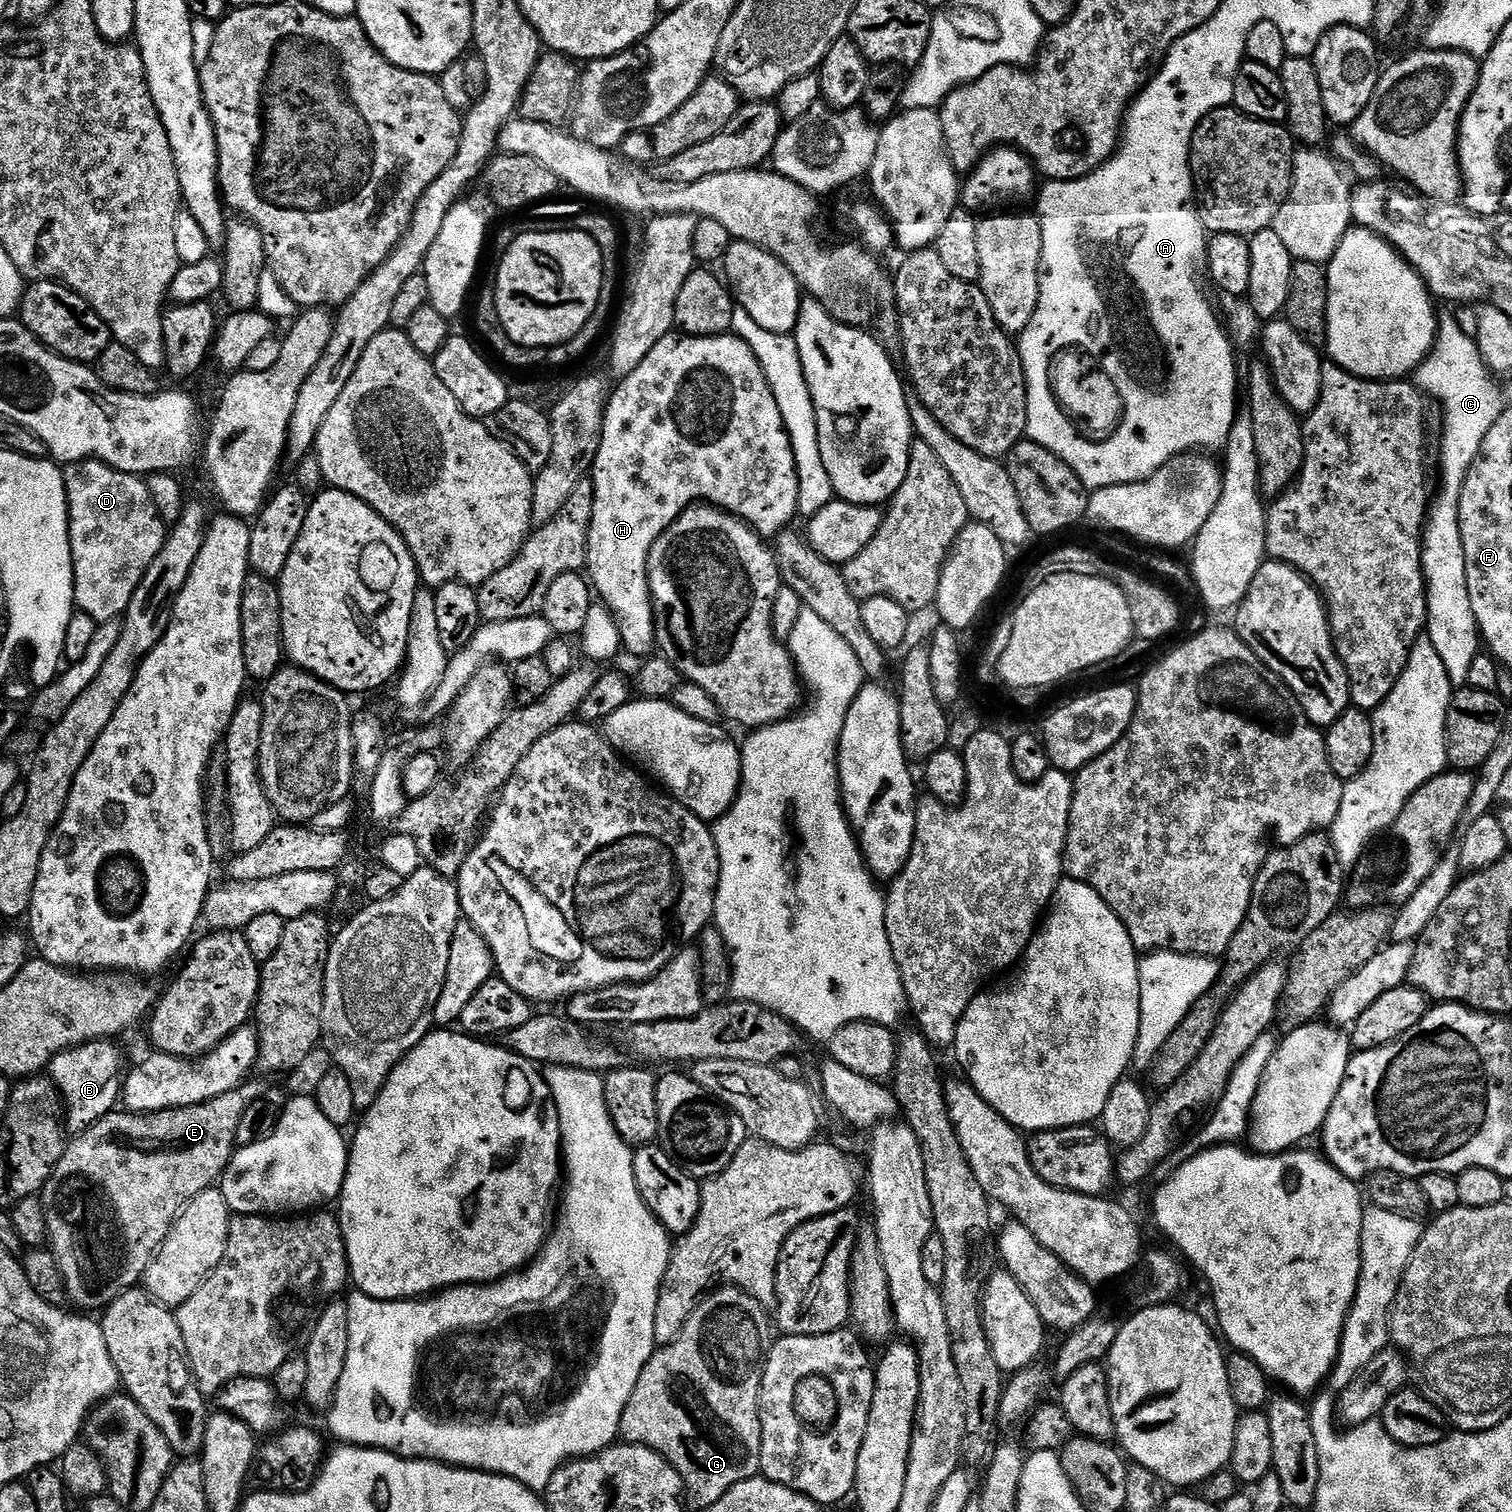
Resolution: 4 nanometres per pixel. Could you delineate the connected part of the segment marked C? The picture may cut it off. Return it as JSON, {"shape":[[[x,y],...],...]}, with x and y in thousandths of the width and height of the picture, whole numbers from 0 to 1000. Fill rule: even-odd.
{"shape":[[[953,208],[951,212],[950,228],[947,233],[942,237],[941,241],[935,247],[936,253],[940,259],[944,261],[948,265],[952,265],[955,269],[955,289],[952,291],[952,326],[949,326],[946,333],[944,343],[940,354],[940,376],[942,380],[942,394],[944,396],[944,411],[943,421],[952,433],[954,438],[958,446],[961,454],[967,455],[970,453],[973,438],[979,433],[978,415],[975,409],[974,401],[972,399],[972,382],[970,380],[969,362],[967,361],[966,351],[965,351],[966,335],[967,329],[972,319],[971,312],[979,300],[979,296],[988,279],[995,273],[996,265],[992,263],[989,257],[987,247],[981,237],[979,236],[979,229],[976,224],[966,218],[962,208]]]}

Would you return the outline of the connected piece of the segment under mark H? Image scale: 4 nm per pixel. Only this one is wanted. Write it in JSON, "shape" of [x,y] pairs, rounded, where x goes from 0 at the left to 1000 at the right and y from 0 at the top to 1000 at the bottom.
{"shape":[[[442,221],[435,226],[435,228],[433,229],[429,234],[427,234],[427,238],[422,241],[422,243],[417,247],[415,249],[412,249],[409,252],[410,255],[406,257],[404,260],[403,264],[401,265],[401,270],[399,271],[399,283],[397,284],[397,294],[397,297],[395,299],[394,304],[392,306],[390,315],[392,319],[393,328],[392,328],[392,340],[392,343],[389,347],[389,370],[388,374],[388,380],[390,382],[391,388],[393,390],[394,394],[398,397],[399,401],[401,401],[407,411],[408,417],[410,418],[410,425],[413,429],[416,429],[419,433],[423,434],[423,435],[426,435],[432,431],[431,428],[434,426],[434,405],[435,403],[433,401],[433,397],[431,396],[431,387],[429,386],[429,370],[431,366],[431,362],[433,361],[434,357],[437,356],[439,354],[440,350],[444,347],[446,345],[450,340],[454,338],[454,337],[462,334],[465,332],[468,335],[473,335],[474,336],[478,336],[479,339],[481,339],[484,341],[487,341],[488,343],[492,345],[498,350],[499,352],[502,352],[505,356],[511,356],[514,353],[518,352],[519,350],[524,347],[523,344],[528,341],[529,339],[529,314],[526,310],[526,303],[525,302],[525,298],[524,297],[524,292],[521,289],[521,285],[519,281],[519,277],[517,276],[517,271],[515,271],[515,266],[512,263],[512,261],[509,258],[509,255],[507,253],[505,249],[505,245],[504,242],[501,239],[501,237],[496,231],[496,229],[493,226],[489,224],[489,222],[486,221],[479,221],[478,222],[456,222],[454,221]]]}

